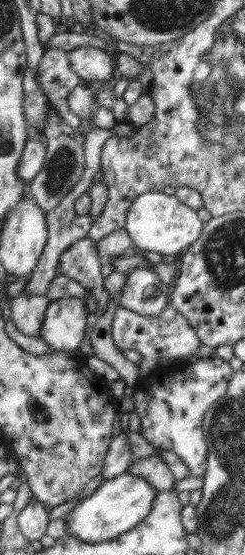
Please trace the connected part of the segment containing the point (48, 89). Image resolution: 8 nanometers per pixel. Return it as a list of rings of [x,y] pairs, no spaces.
[[[50,48],[40,64],[40,76],[36,79],[44,94],[55,104],[60,116],[72,129],[80,132],[82,120],[69,107],[70,93],[85,81],[72,69],[68,50]]]

